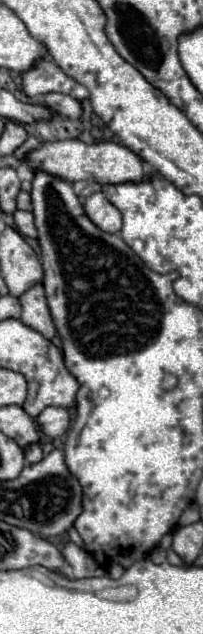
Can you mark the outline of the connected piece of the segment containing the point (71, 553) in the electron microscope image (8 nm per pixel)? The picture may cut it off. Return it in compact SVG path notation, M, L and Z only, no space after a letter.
M74 543L64 545L62 557L72 567L74 579L88 579L88 577L102 577L104 575L102 567L98 567L96 561L86 551L82 551L78 545L74 545Z

